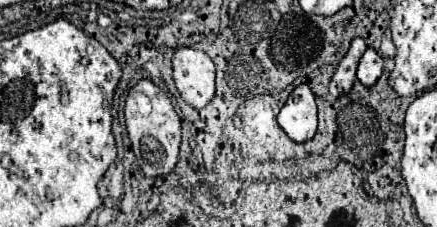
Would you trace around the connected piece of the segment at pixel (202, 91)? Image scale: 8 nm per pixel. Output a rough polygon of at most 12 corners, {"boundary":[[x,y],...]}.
{"boundary":[[197,48],[173,56],[181,98],[203,108],[215,94],[215,64]]}

